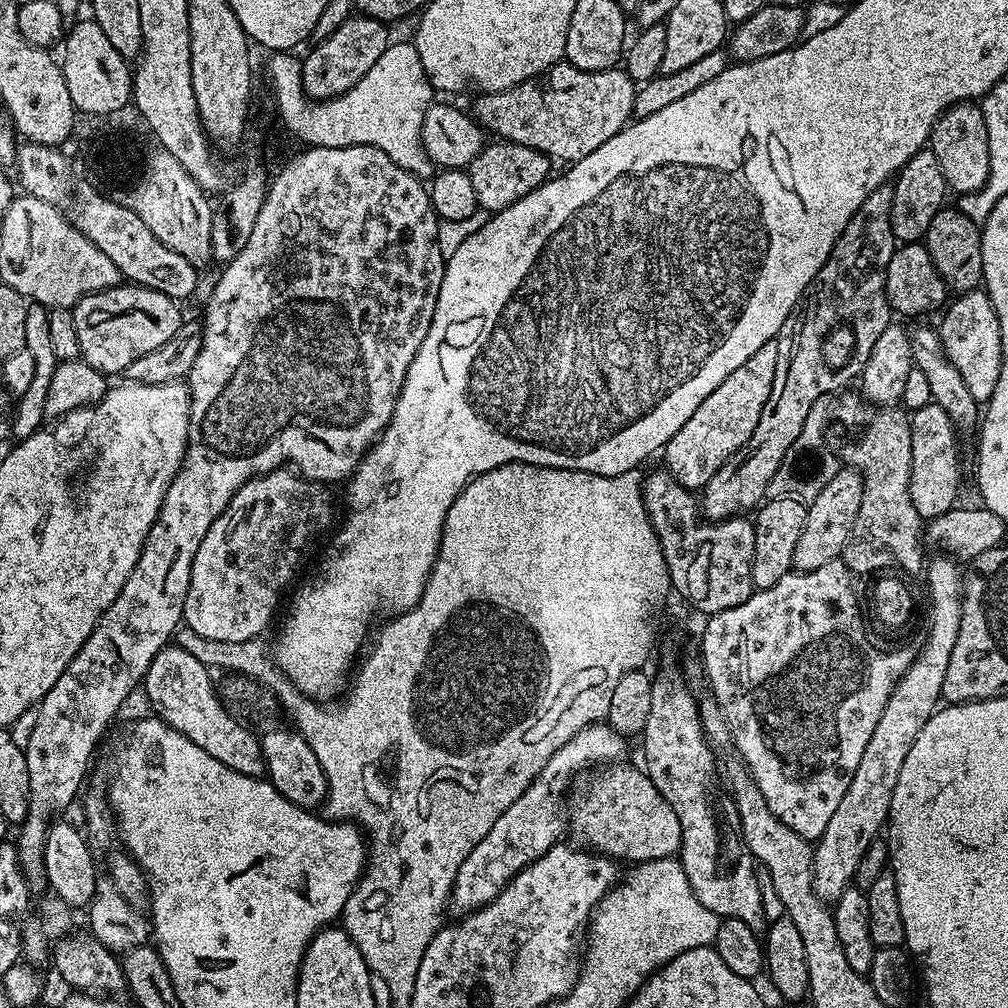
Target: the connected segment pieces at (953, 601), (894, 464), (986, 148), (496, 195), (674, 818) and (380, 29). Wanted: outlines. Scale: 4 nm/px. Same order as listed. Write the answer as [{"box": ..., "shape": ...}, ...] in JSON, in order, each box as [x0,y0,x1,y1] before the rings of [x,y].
[{"box":[812,554,964,902],"shape":[[[936,554],[933,560],[931,557],[927,561],[926,598],[930,605],[924,644],[922,640],[912,657],[912,664],[894,686],[886,702],[886,710],[882,710],[882,718],[878,718],[878,726],[874,726],[874,734],[870,734],[870,742],[866,742],[862,762],[859,762],[858,770],[854,770],[846,794],[842,795],[838,808],[826,824],[825,832],[815,841],[812,853],[814,890],[818,898],[826,902],[835,902],[855,881],[858,858],[866,854],[866,846],[877,840],[885,827],[890,798],[898,782],[898,773],[902,771],[902,762],[906,762],[906,754],[910,754],[914,738],[918,738],[922,726],[926,726],[941,703],[946,666],[950,666],[950,654],[954,650],[954,642],[958,642],[958,628],[962,626],[964,576],[959,567],[961,565],[947,554]]]},{"box":[826,390,926,574],"shape":[[[852,390],[845,391],[839,397],[841,400],[831,405],[826,433],[828,445],[837,457],[847,467],[856,469],[864,477],[862,506],[858,508],[858,518],[854,518],[854,526],[850,530],[842,553],[844,565],[853,574],[860,574],[860,572],[880,574],[880,571],[883,573],[885,570],[899,570],[907,574],[919,573],[919,568],[921,571],[925,567],[926,555],[924,556],[925,545],[922,543],[922,521],[918,510],[914,508],[908,489],[910,462],[912,461],[912,447],[910,446],[912,425],[909,413],[900,406],[869,404],[863,395],[853,392]]]},{"box":[930,102,990,193],"shape":[[[961,102],[946,108],[932,128],[930,150],[942,166],[942,178],[946,178],[953,193],[976,192],[988,183],[990,174],[990,134],[986,130],[983,107],[976,102]]]},{"box":[467,142,553,214],"shape":[[[488,142],[484,149],[469,162],[467,174],[474,185],[474,194],[478,198],[480,208],[489,214],[506,210],[514,202],[518,202],[526,194],[530,194],[545,180],[553,175],[553,161],[538,150],[521,144],[507,142]]]},{"box":[570,762,682,865],"shape":[[[628,762],[605,764],[589,771],[584,778],[584,785],[570,800],[570,828],[576,831],[581,840],[577,841],[585,849],[617,862],[632,860],[633,865],[679,853],[682,826],[678,814],[662,798],[643,767],[631,768]]]},{"box":[298,14,390,102],"shape":[[[354,14],[346,22],[342,22],[342,26],[338,26],[338,30],[330,34],[330,38],[319,41],[315,45],[316,49],[305,58],[304,65],[300,68],[300,80],[298,76],[299,87],[300,84],[304,87],[304,92],[308,95],[307,99],[312,102],[333,100],[335,96],[341,96],[343,92],[350,90],[350,86],[354,86],[358,78],[362,78],[362,74],[366,74],[366,70],[370,70],[370,66],[374,66],[374,62],[382,58],[382,50],[388,48],[390,37],[384,28],[387,27],[383,20],[375,20],[363,14]]]}]

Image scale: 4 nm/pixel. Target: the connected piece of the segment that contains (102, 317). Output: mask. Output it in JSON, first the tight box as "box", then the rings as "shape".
{"box":[72,282,182,374],"shape":[[[131,282],[84,296],[72,308],[80,355],[94,370],[105,374],[123,373],[134,358],[142,358],[142,354],[158,350],[162,342],[170,342],[182,323],[180,308],[181,305],[166,294]]]}

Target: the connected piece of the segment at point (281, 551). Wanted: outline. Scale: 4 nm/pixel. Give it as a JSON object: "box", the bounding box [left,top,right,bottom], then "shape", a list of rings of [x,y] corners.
{"box":[183,467,333,642],"shape":[[[282,467],[248,480],[236,491],[226,510],[214,518],[194,554],[183,618],[183,623],[194,630],[194,634],[214,638],[214,642],[246,642],[265,635],[263,632],[280,608],[284,591],[286,596],[297,579],[296,571],[308,548],[308,540],[333,527],[332,492],[328,488],[331,487],[327,483],[308,480],[299,472]]]}

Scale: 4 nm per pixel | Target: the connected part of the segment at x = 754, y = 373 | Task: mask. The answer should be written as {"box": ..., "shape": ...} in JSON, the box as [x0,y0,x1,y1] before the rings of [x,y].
{"box":[663,340,778,489],"shape":[[[768,340],[702,401],[698,410],[686,418],[686,426],[664,445],[663,467],[683,488],[704,489],[710,478],[748,441],[750,434],[754,434],[754,426],[762,418],[762,406],[770,398],[774,370],[778,370],[778,346],[775,340]]]}

